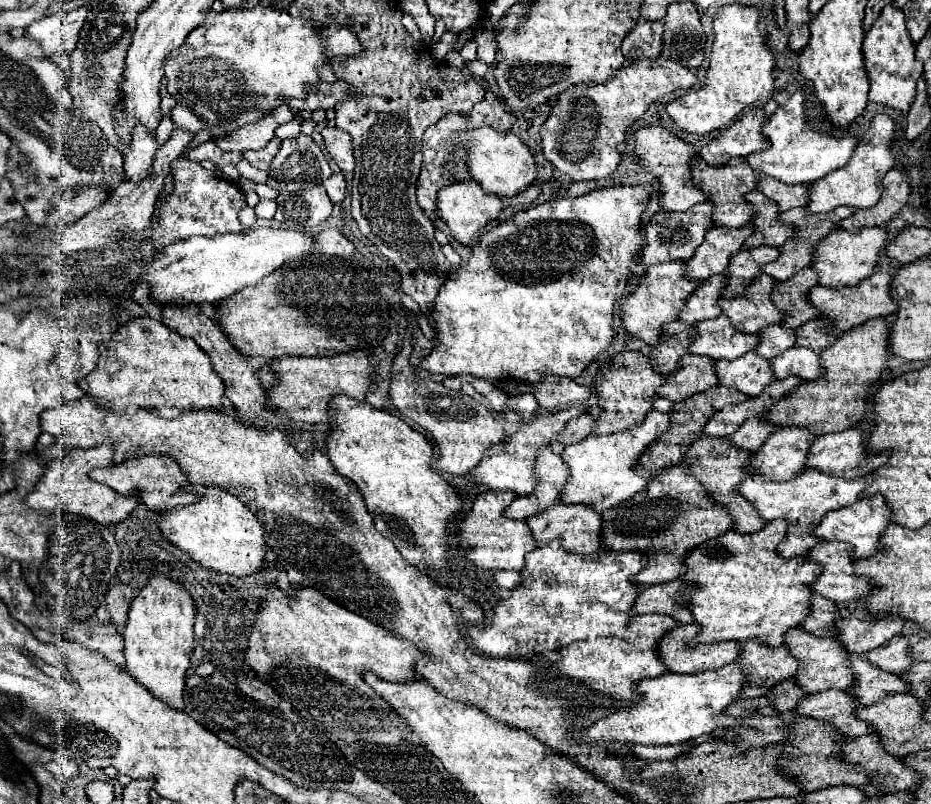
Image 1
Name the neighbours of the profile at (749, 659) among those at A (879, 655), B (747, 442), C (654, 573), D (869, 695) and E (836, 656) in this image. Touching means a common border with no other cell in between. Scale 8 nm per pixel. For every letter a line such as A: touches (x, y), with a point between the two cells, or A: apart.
A: apart
B: apart
C: apart
D: apart
E: touches (793, 657)

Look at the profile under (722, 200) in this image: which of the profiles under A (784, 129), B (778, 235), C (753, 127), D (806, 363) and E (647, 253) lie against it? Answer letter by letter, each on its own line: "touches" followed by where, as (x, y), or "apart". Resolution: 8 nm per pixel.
A: touches (750, 167)
B: touches (749, 203)
C: touches (720, 165)
D: apart
E: touches (712, 212)

